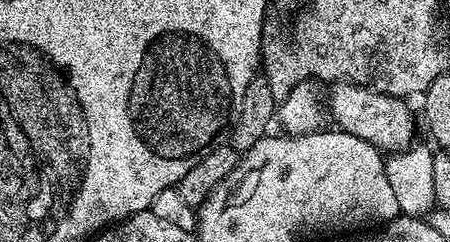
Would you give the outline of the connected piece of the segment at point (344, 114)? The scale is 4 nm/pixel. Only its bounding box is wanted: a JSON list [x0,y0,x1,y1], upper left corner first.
[328,81,415,155]

